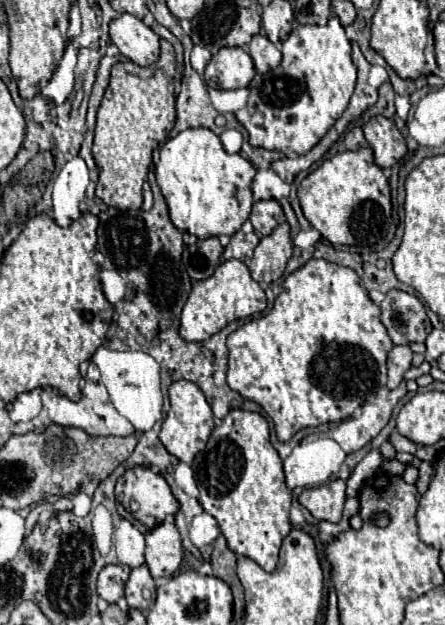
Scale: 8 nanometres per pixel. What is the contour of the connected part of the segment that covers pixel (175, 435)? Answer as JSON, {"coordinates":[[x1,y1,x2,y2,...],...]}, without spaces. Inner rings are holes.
{"coordinates":[[187,380,173,382,169,388,169,398,171,398,171,410,163,420,159,438,169,454,173,454,175,458,179,458,185,464,191,464,193,458,205,448,205,444,215,428,213,412,211,412,209,402,205,400,205,394,199,390,199,386,193,382,187,382]]}

